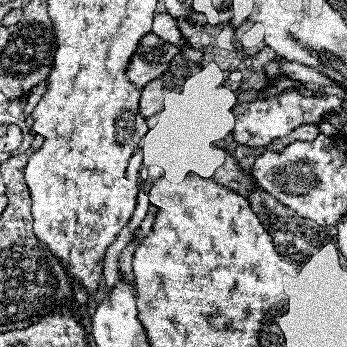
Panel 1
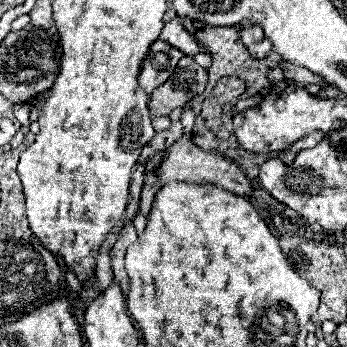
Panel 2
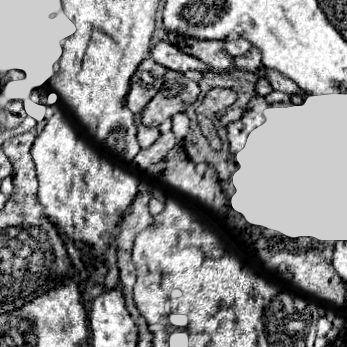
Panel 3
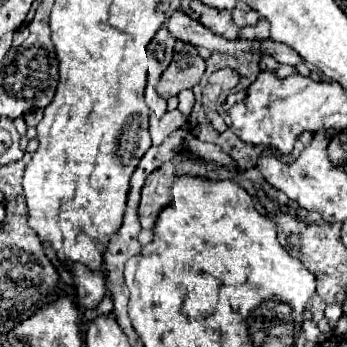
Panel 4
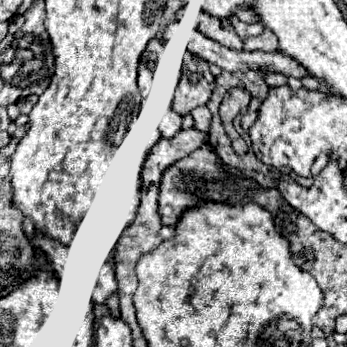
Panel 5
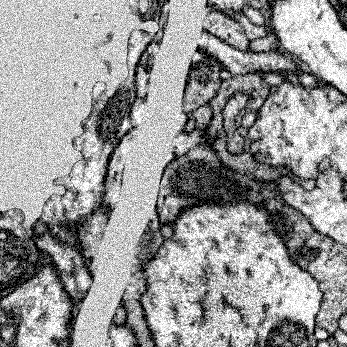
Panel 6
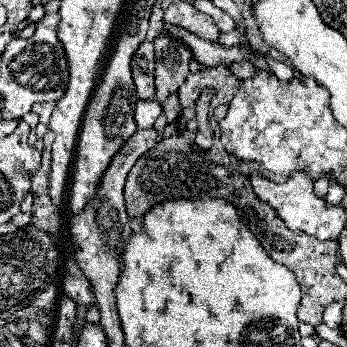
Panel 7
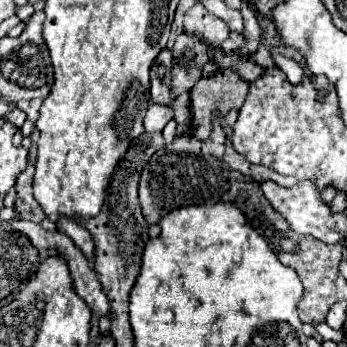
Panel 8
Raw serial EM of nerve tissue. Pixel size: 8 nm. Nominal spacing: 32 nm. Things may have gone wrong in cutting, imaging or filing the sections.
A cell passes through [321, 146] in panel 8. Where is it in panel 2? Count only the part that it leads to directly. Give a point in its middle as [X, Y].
[272, 127]

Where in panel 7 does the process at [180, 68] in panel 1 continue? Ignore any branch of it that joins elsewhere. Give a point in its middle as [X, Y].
[173, 55]

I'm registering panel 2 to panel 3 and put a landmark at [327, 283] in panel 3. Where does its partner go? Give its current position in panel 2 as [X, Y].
[338, 268]

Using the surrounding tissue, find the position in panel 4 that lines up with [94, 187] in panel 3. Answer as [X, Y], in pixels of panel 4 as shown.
[83, 215]

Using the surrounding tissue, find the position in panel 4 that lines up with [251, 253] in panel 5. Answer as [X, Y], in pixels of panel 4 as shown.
[231, 234]

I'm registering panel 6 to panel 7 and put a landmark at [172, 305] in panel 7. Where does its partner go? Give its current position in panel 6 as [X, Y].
[208, 315]

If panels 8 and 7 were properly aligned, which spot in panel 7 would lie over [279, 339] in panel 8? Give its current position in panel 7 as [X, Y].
[273, 338]

